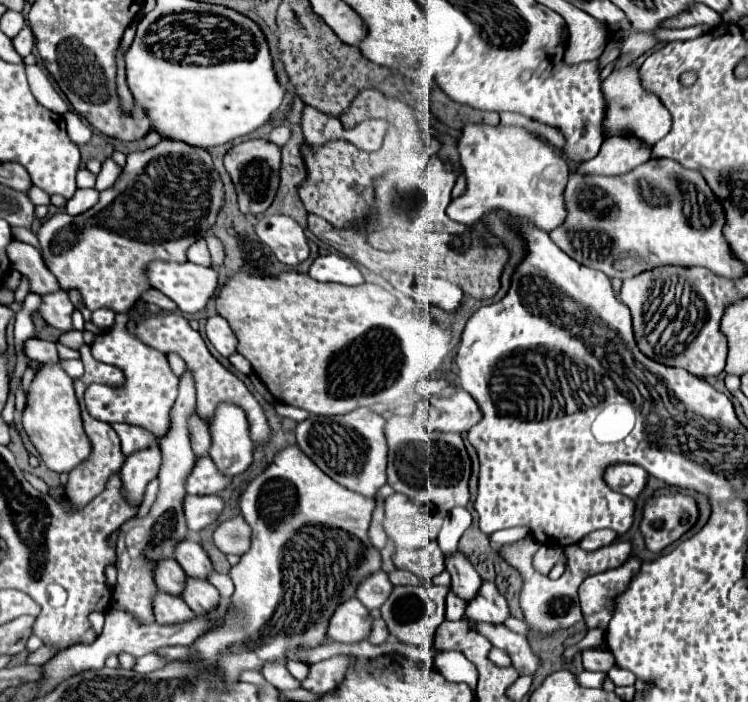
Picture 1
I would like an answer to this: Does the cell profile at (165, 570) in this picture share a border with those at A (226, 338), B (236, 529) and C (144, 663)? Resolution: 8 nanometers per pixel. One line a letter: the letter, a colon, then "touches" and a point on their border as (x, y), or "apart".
A: apart
B: apart
C: apart

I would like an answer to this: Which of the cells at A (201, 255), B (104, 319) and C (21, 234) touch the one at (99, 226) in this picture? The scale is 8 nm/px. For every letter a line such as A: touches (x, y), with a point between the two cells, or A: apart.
A: touches (191, 244)
B: touches (105, 308)
C: touches (37, 239)

